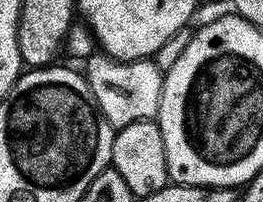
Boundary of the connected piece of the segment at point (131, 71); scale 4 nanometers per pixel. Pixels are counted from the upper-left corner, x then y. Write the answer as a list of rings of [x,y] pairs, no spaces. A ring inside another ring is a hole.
[[[93,55],[89,57],[87,61],[87,66],[84,70],[85,79],[89,82],[89,86],[91,87],[91,91],[93,92],[93,97],[97,101],[97,106],[99,107],[99,111],[103,116],[107,119],[107,123],[113,128],[113,130],[118,129],[126,129],[127,127],[131,127],[131,123],[143,123],[144,121],[152,121],[156,118],[158,111],[161,110],[161,100],[163,99],[163,87],[165,86],[165,74],[162,73],[159,66],[157,66],[156,60],[146,59],[143,61],[114,61],[112,57],[108,55]]]

